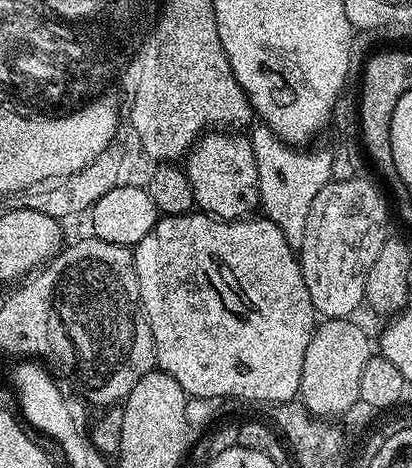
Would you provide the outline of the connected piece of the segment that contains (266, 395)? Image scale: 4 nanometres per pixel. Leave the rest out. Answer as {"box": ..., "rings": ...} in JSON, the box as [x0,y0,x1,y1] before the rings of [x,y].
{"box":[133,210,316,406],"rings":[[[201,210],[185,212],[179,216],[162,216],[152,226],[152,230],[148,230],[148,234],[144,234],[144,238],[133,245],[136,282],[140,282],[140,298],[152,330],[154,359],[161,371],[180,382],[187,397],[199,396],[205,400],[217,401],[218,396],[235,396],[238,400],[255,400],[260,406],[267,406],[293,401],[299,395],[304,354],[308,351],[308,342],[316,327],[316,311],[309,298],[299,257],[288,238],[280,234],[280,226],[265,218],[254,219],[217,220],[215,216],[208,216]]]}

